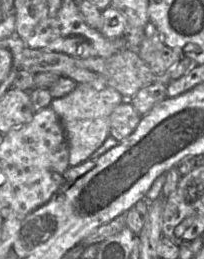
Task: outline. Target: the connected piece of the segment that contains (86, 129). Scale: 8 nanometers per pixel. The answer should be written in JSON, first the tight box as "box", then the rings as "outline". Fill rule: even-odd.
{"box":[50,84,126,167],"outline":[[[78,84],[68,95],[53,98],[50,107],[58,115],[64,128],[71,167],[89,160],[92,153],[110,136],[110,115],[124,100],[126,99],[113,88],[95,89],[88,84]]]}

